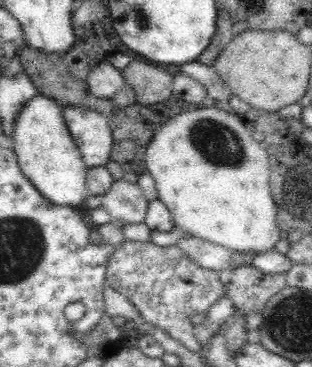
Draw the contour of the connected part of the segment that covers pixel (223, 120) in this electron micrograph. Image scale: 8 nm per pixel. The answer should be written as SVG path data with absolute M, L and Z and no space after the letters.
M215 105L180 110L163 122L145 152L147 172L154 179L158 200L171 212L174 224L190 236L217 243L234 253L267 253L282 236L277 227L277 208L271 193L269 155L259 145L245 122L235 113Z

